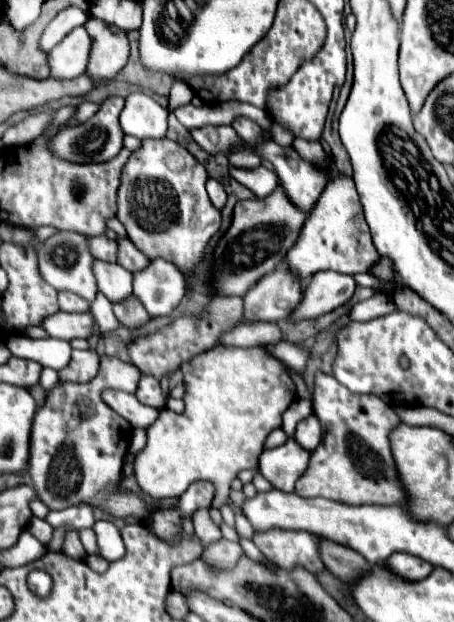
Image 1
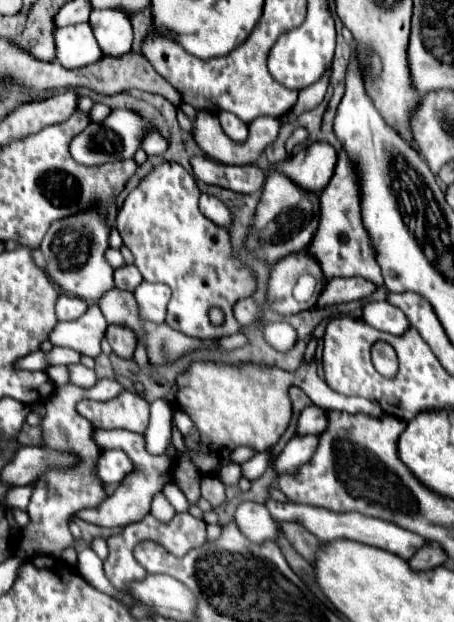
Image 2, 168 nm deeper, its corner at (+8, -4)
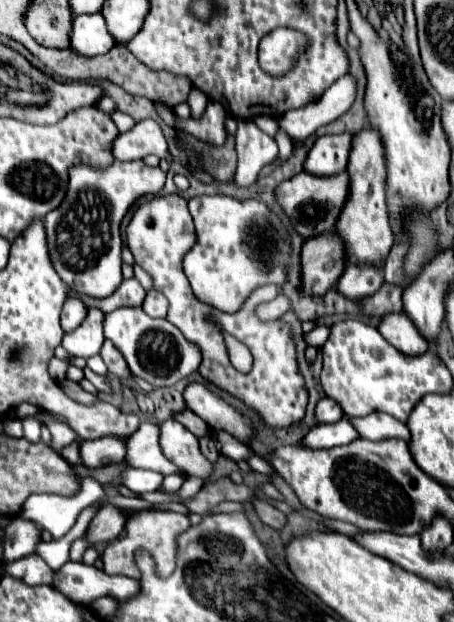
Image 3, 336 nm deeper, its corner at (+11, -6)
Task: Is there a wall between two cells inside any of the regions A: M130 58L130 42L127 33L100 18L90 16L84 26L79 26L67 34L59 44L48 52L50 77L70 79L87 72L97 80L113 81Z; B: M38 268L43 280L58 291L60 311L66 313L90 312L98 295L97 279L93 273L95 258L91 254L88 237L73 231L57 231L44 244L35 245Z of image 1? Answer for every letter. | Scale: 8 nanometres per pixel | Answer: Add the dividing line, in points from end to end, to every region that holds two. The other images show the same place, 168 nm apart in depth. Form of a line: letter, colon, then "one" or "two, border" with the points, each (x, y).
A: two, border (84, 26), (91, 43), (86, 71)
B: two, border (58, 291), (73, 291), (91, 302)

